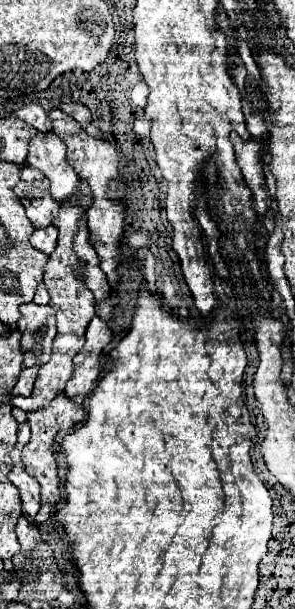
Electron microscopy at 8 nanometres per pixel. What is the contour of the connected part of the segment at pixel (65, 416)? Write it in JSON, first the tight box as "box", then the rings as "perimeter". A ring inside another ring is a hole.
{"box":[22,393,84,523],"perimeter":[[[64,393],[56,395],[50,401],[50,405],[28,413],[28,425],[32,429],[32,437],[22,449],[22,461],[24,461],[26,473],[30,477],[34,477],[42,487],[42,501],[40,501],[42,507],[40,507],[38,515],[34,517],[36,523],[46,521],[50,515],[56,515],[60,511],[62,501],[64,501],[64,493],[60,489],[60,479],[58,479],[58,463],[56,463],[56,457],[54,457],[54,437],[60,431],[68,431],[68,429],[76,427],[78,423],[82,423],[82,419],[84,419],[84,409],[78,407],[72,399],[66,399]]]}

